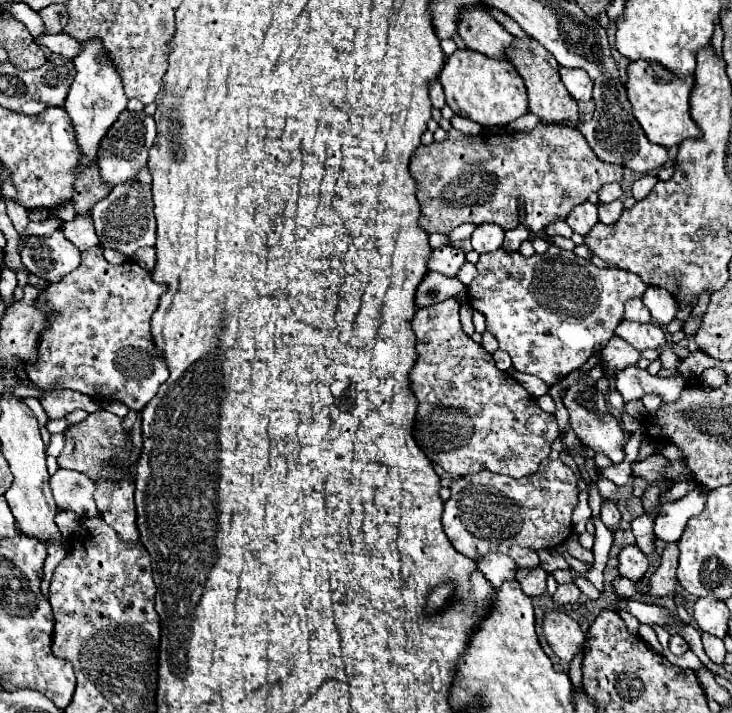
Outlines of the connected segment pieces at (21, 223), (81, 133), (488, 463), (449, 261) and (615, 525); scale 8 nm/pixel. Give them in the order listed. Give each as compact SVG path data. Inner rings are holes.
M6 203L6 211L13 226L21 235L29 224L28 211L18 203Z
M98 37L82 41L80 53L72 61L76 65L76 77L74 77L74 83L70 87L64 107L72 119L72 125L76 129L78 141L80 141L80 149L84 153L82 163L96 165L100 139L104 137L108 127L118 119L118 115L126 109L128 97L124 95L124 87L122 87L122 79L120 79L118 69L114 65L112 57L108 55L104 43Z
M446 299L446 301L440 301L440 303L434 303L430 307L422 307L416 311L416 319L412 321L412 329L418 337L418 361L414 365L414 369L410 371L410 381L412 381L412 389L414 389L414 395L418 397L418 413L416 413L416 425L414 425L414 439L416 443L422 447L422 451L428 455L428 459L432 463L438 463L446 473L450 475L458 475L458 477L464 477L464 475L472 475L472 473L478 473L482 469L488 469L488 471L494 471L494 473L502 473L502 475L510 475L514 479L522 479L522 477L528 477L532 475L534 471L538 471L542 459L546 459L550 455L550 445L558 439L560 435L560 429L556 425L556 419L554 415L548 415L544 413L538 405L536 405L536 399L530 397L530 393L514 379L510 377L506 371L500 371L496 365L494 365L494 359L492 355L480 345L480 343L474 343L462 329L462 323L460 323L460 305L456 299Z
M446 245L446 247L434 249L432 259L428 259L428 269L448 277L456 277L456 273L460 271L464 263L466 263L466 253L458 247Z
M604 501L604 503L602 503L602 511L600 511L600 519L602 519L602 523L604 523L612 533L616 533L616 531L620 529L622 513L618 511L618 507L616 507L614 501Z

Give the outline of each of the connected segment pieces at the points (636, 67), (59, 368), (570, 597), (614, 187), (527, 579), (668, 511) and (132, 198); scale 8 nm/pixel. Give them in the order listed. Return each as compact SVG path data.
M632 61L628 65L628 81L626 91L632 103L634 117L642 125L646 137L662 147L680 145L686 139L700 139L702 131L690 117L690 93L694 87L694 79L672 79L660 63L644 63Z
M92 247L92 251L88 251L88 259L82 259L76 271L64 275L58 283L48 283L36 299L36 307L46 315L48 327L40 333L36 361L26 365L28 377L40 389L66 387L96 401L116 399L132 411L144 409L170 375L166 359L158 351L150 331L152 315L158 309L158 301L164 291L168 291L168 285L156 283L150 271L140 267L134 259L126 259L122 265L112 265L104 259L102 247Z
M570 583L570 585L558 585L556 593L552 595L552 601L554 601L556 607L562 607L566 603L576 603L578 597L580 597L578 587L574 583Z
M608 183L608 185L604 185L602 189L600 189L600 203L610 203L610 201L614 201L614 199L620 199L622 197L622 185L620 183Z
M542 567L518 569L518 571L516 571L516 581L520 583L522 591L524 591L528 597L546 593L546 577L548 577L548 573L544 573Z
M696 487L684 499L664 505L662 515L654 523L656 537L666 543L678 541L684 533L686 521L692 515L698 515L704 509L704 505L706 505L706 489L704 487Z
M136 179L132 183L114 187L108 197L104 197L92 207L90 215L94 219L96 233L102 247L112 247L132 257L138 249L152 247L156 241L156 217L152 205L152 191L148 185L138 183Z

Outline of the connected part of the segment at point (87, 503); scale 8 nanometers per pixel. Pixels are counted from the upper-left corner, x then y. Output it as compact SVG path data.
M58 469L50 477L50 489L58 509L74 511L82 519L102 519L102 511L94 501L96 483L92 483L92 479L88 479L84 473Z

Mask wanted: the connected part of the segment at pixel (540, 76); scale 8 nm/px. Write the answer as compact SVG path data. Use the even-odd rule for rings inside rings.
M516 39L512 45L512 51L508 51L508 59L518 69L518 73L524 77L526 91L528 91L528 111L540 117L542 125L566 125L566 123L578 123L578 105L576 99L572 99L560 79L560 65L556 59L536 41L522 41Z

